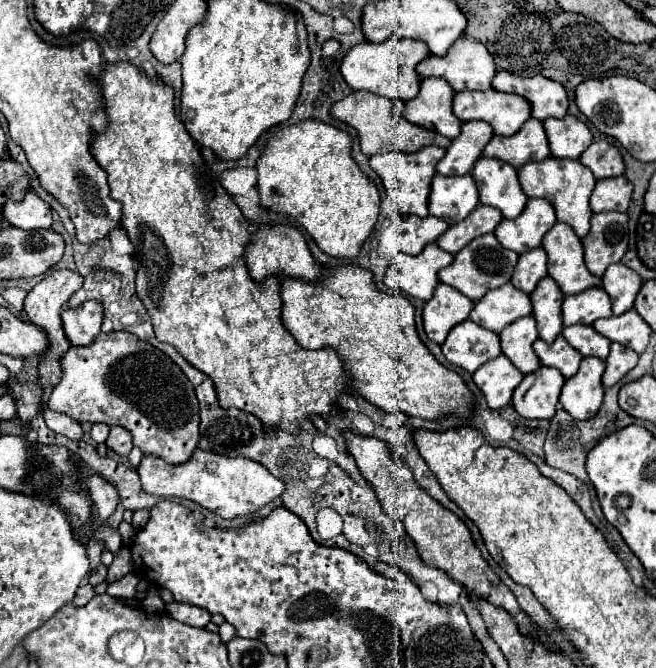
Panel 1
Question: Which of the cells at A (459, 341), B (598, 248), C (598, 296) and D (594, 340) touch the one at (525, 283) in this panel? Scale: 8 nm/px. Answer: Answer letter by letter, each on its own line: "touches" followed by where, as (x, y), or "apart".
A: apart
B: apart
C: apart
D: apart

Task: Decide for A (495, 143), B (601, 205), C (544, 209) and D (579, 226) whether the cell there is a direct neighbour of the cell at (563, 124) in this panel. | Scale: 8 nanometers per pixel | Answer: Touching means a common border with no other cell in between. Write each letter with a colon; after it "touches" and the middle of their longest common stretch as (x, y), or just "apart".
A: touches (547, 138)
B: apart
C: apart
D: touches (564, 157)

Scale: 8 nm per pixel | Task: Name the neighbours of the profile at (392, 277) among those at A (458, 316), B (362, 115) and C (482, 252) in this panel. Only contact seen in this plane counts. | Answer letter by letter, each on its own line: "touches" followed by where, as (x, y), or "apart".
A: touches (433, 293)
B: apart
C: touches (444, 268)

